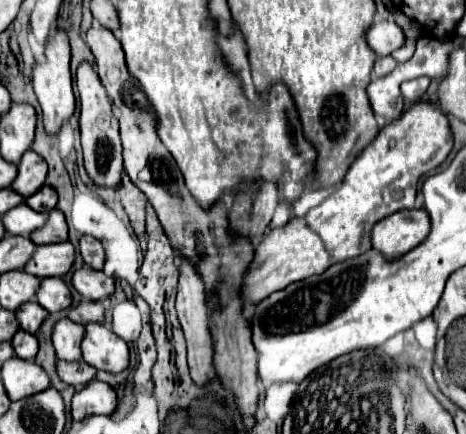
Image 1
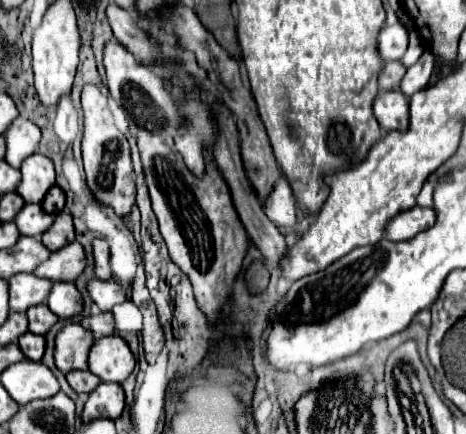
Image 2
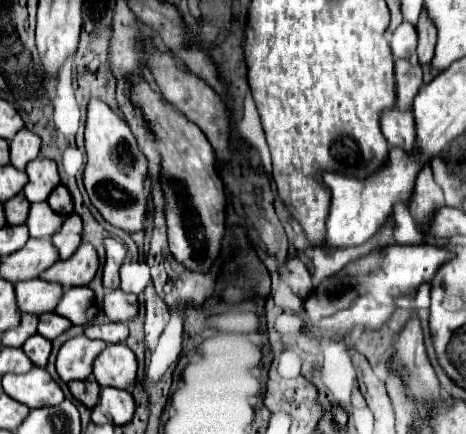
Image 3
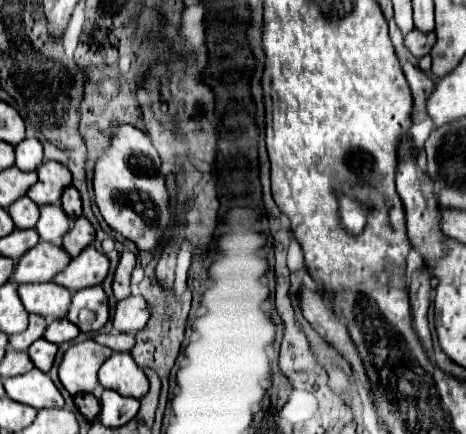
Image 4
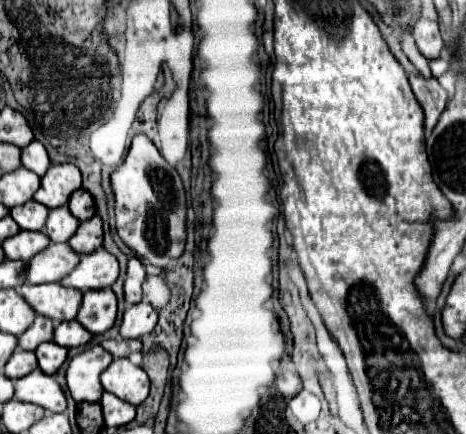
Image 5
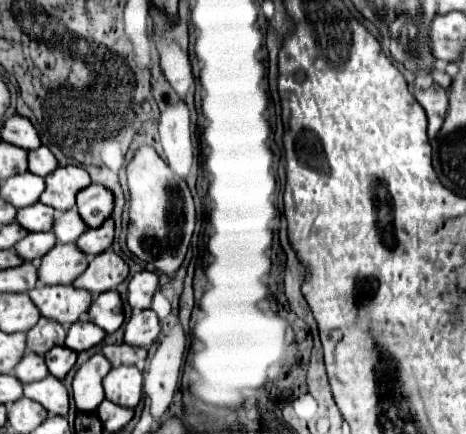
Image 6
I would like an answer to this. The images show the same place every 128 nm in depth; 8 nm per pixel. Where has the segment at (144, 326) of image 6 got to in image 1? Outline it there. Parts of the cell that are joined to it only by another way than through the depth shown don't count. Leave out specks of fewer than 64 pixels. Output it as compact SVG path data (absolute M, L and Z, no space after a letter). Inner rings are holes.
M80 268L72 276L72 286L86 300L100 300L102 296L110 296L114 292L114 278L106 276L94 268Z

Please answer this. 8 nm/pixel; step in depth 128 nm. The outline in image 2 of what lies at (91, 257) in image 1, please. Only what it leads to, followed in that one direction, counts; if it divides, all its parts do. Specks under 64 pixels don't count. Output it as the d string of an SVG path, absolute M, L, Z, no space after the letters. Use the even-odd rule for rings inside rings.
M96 238L92 242L92 252L94 252L94 274L100 280L108 280L112 276L110 272L110 250L108 244L102 238Z

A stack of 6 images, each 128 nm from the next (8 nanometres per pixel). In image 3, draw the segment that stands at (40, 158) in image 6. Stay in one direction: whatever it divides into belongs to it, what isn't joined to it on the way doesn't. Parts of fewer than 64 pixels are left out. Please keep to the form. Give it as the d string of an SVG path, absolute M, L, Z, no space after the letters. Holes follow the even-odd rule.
M22 128L10 140L10 164L18 170L24 170L26 164L40 154L40 136L28 128Z

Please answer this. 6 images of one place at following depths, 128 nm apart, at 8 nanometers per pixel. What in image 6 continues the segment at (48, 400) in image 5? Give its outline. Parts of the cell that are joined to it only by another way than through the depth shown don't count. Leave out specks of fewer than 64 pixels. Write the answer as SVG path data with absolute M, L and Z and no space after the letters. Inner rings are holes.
M54 376L24 384L24 396L42 404L50 414L68 414L68 392L64 384Z

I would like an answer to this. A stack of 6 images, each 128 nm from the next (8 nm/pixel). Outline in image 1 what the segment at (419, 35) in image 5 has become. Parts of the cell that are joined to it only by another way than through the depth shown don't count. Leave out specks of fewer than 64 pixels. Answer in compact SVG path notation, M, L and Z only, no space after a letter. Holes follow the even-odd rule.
M374 20L364 38L378 56L388 56L404 44L404 32L394 20Z

